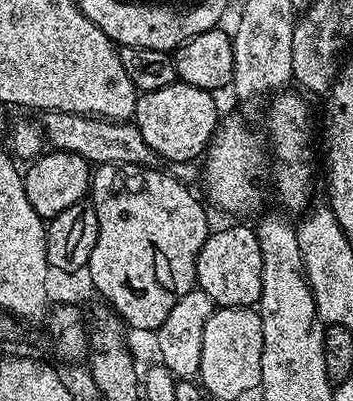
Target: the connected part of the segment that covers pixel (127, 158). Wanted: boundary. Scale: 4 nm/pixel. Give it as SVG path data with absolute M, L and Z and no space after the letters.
M45 112L40 118L41 131L47 141L57 151L78 154L88 163L99 166L102 164L132 164L140 167L151 167L156 155L143 141L135 123L103 120L100 117L76 115L73 112Z

